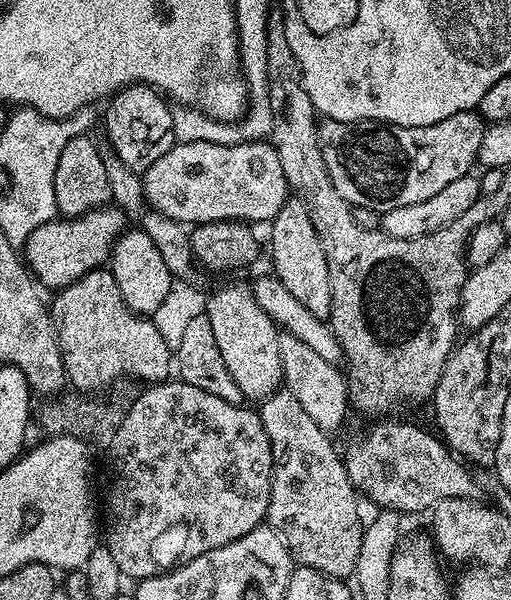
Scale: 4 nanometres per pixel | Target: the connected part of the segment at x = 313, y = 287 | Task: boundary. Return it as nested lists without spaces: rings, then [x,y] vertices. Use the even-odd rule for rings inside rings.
[[[297,196],[287,197],[280,212],[276,212],[273,222],[269,223],[268,230],[270,254],[274,257],[274,277],[282,281],[284,288],[288,288],[288,292],[292,292],[292,296],[296,296],[296,300],[300,300],[300,304],[312,312],[312,316],[329,319],[332,292],[328,280],[328,264],[324,248],[320,248],[316,228],[312,228],[312,220],[308,220],[308,208],[302,199]]]

